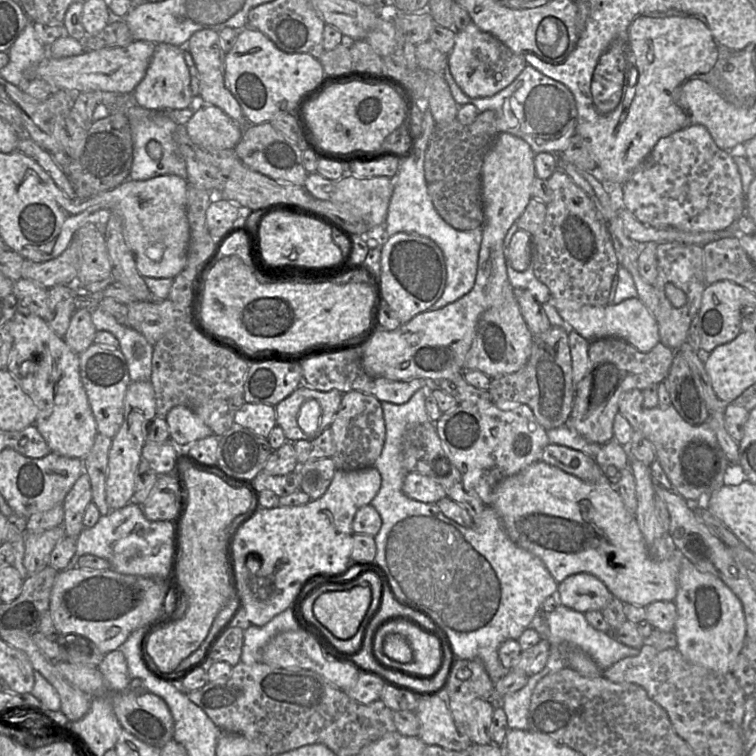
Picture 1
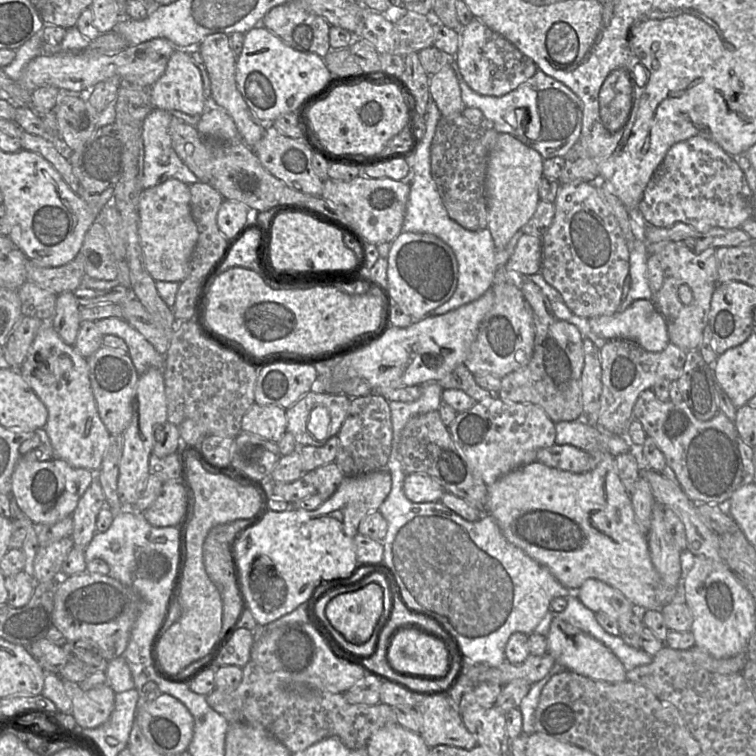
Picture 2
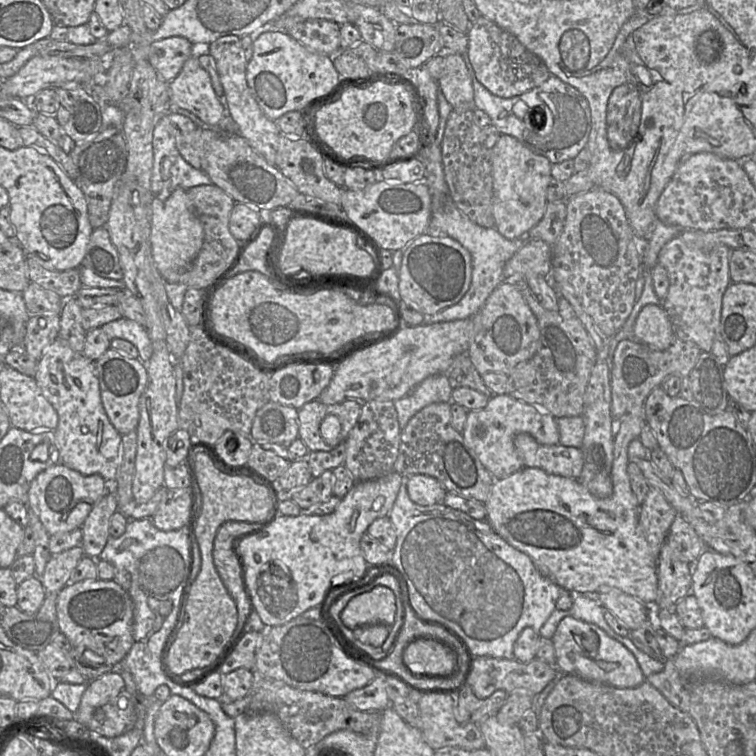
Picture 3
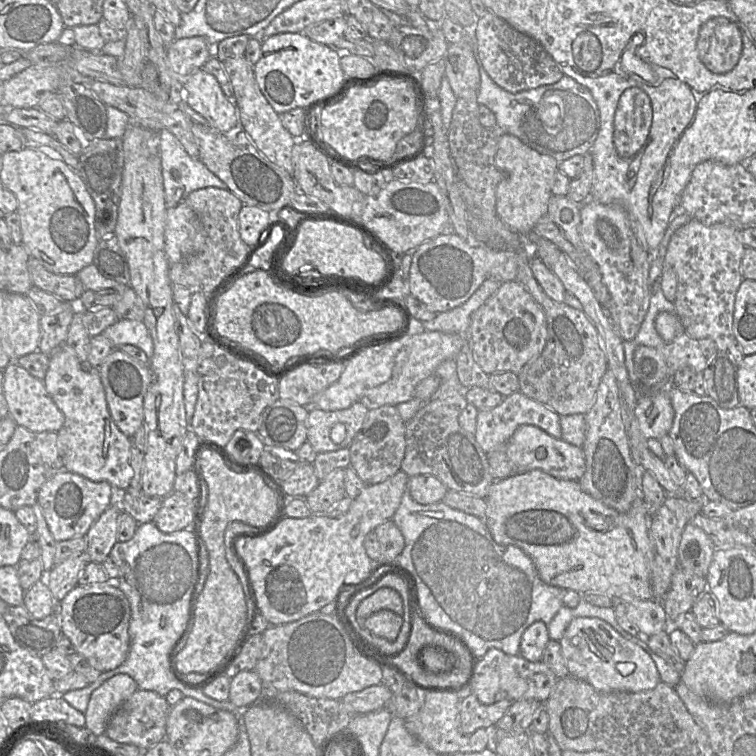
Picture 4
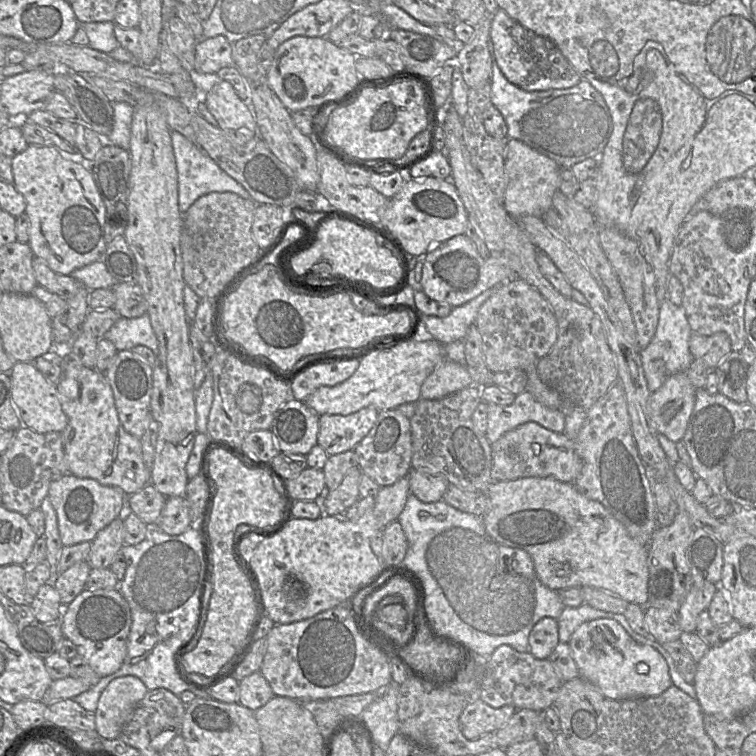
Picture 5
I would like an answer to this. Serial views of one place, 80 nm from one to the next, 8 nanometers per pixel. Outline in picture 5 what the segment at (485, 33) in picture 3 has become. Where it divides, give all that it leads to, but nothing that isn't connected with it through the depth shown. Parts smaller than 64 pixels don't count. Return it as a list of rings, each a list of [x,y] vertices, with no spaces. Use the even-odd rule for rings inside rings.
[[[498,9],[492,17],[490,41],[494,61],[503,75],[523,90],[571,88],[582,80],[551,40],[526,29],[502,9]]]

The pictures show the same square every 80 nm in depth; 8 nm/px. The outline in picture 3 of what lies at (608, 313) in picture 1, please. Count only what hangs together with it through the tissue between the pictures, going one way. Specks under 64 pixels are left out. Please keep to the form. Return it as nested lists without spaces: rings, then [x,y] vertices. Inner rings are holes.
[[[644,306],[633,327],[634,336],[656,350],[666,350],[676,339],[672,323],[662,306]]]

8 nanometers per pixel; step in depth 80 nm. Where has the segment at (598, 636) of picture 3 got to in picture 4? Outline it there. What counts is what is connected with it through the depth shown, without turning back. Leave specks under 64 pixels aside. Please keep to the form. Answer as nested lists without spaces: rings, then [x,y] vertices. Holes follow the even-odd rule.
[[[590,617],[574,618],[559,643],[569,675],[586,681],[599,692],[642,692],[654,689],[661,682],[651,655],[641,646],[624,638],[604,620]]]

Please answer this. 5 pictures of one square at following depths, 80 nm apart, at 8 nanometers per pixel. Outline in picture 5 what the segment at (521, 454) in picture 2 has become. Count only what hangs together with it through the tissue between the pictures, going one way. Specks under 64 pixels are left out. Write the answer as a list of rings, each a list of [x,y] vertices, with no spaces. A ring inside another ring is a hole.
[[[524,391],[507,406],[488,404],[488,421],[485,436],[493,444],[505,433],[527,422],[535,422],[542,427],[563,433],[565,414],[538,402],[532,393]]]

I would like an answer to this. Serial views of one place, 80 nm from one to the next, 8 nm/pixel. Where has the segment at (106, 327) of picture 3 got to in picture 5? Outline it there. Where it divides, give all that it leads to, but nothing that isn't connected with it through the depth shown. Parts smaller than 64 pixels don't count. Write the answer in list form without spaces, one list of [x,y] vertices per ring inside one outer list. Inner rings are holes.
[[[147,314],[137,318],[119,317],[105,332],[103,338],[111,341],[117,351],[145,346],[151,349],[155,355],[158,353],[158,341]]]

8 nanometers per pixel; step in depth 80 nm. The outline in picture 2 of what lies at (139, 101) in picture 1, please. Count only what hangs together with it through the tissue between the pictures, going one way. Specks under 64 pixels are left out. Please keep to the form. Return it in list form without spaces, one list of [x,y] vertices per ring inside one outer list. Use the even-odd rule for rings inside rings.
[[[180,49],[172,53],[164,73],[149,87],[149,96],[154,109],[178,110],[193,116],[205,111],[207,99],[200,69]]]

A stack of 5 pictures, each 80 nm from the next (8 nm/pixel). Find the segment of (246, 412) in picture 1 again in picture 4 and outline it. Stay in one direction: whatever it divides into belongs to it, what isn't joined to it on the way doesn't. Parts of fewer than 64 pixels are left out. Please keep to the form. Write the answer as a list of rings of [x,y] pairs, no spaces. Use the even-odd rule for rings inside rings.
[[[279,399],[263,411],[256,433],[265,446],[296,452],[307,441],[308,413],[307,407]]]

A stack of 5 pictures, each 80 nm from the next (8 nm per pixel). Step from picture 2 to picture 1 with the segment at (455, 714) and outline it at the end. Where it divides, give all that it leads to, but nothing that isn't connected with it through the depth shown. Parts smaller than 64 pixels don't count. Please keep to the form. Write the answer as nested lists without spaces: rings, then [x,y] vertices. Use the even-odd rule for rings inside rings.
[[[419,697],[416,710],[420,722],[419,738],[426,745],[437,745],[447,750],[462,751],[472,742],[456,727],[446,698]]]

